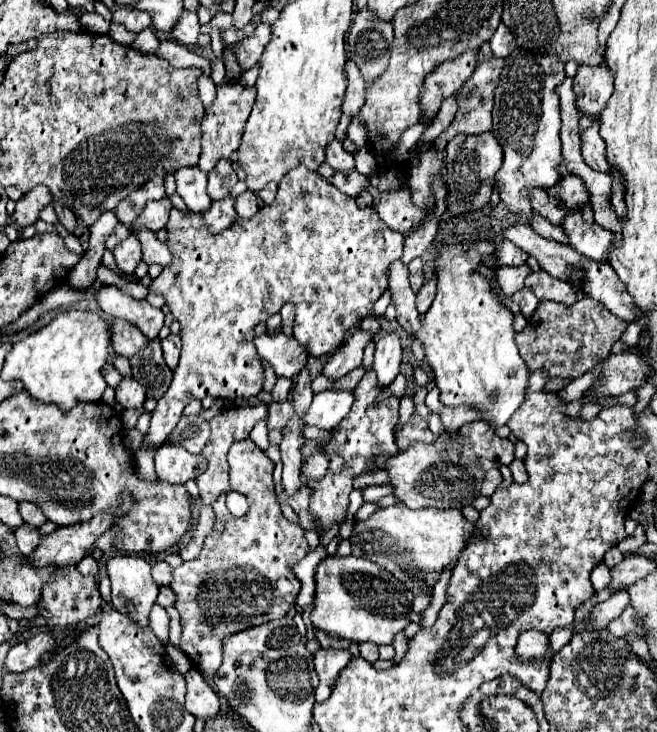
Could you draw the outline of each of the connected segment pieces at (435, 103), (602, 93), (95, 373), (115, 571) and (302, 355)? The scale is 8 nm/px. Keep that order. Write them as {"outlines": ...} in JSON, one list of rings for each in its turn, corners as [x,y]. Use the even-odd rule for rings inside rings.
{"outlines":[[[[468,50],[462,56],[450,62],[444,62],[436,70],[430,72],[430,76],[424,80],[422,90],[420,90],[420,108],[424,108],[424,114],[426,114],[422,124],[428,126],[438,114],[440,104],[462,88],[466,78],[476,68],[476,56],[478,52]]],[[[578,66],[572,80],[572,90],[576,94],[576,110],[580,116],[598,114],[608,98],[612,96],[612,72],[606,66]]],[[[68,310],[42,330],[22,338],[6,356],[2,380],[20,380],[24,390],[44,402],[56,404],[62,412],[72,410],[80,402],[98,402],[106,390],[100,368],[106,364],[110,346],[110,326],[106,318],[90,310]]],[[[116,556],[108,560],[106,570],[112,580],[112,606],[134,624],[148,626],[148,614],[158,598],[158,584],[150,574],[150,564],[136,556]],[[128,602],[134,604],[134,614],[128,612]]],[[[278,330],[272,336],[270,334],[256,336],[254,344],[260,358],[272,364],[276,376],[286,376],[286,378],[296,376],[296,372],[304,368],[304,360],[308,358],[306,348],[294,336],[284,336],[282,330]]]]}

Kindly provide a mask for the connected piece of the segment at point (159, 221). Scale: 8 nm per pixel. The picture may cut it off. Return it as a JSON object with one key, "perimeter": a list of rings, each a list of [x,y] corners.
{"perimeter":[[[168,198],[158,200],[158,202],[148,202],[148,204],[146,204],[146,210],[134,220],[132,228],[146,226],[146,228],[150,228],[152,232],[158,232],[158,230],[162,230],[162,228],[166,226],[172,208],[174,208],[174,206],[172,206],[172,202],[170,202]]]}

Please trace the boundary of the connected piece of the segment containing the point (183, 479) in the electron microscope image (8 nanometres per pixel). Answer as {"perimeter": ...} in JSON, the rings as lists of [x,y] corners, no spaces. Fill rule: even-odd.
{"perimeter":[[[164,444],[156,450],[156,474],[168,484],[186,484],[198,478],[206,466],[202,454],[190,454],[176,444]]]}

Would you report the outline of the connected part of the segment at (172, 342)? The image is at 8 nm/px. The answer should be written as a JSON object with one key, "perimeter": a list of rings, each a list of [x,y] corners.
{"perimeter":[[[170,334],[168,338],[162,340],[162,350],[164,350],[164,360],[168,364],[170,370],[174,370],[178,366],[178,358],[180,358],[180,336],[178,334]]]}

